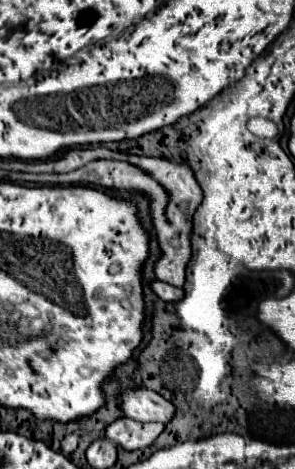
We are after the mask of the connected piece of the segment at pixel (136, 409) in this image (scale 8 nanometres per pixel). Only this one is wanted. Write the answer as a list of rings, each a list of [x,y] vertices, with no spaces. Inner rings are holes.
[[[129,389],[121,397],[121,409],[125,417],[149,423],[149,421],[159,421],[167,423],[173,419],[173,403],[169,403],[165,397],[161,397],[155,391],[149,389]]]

